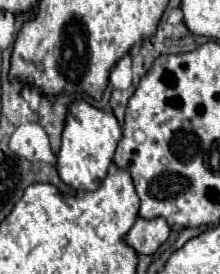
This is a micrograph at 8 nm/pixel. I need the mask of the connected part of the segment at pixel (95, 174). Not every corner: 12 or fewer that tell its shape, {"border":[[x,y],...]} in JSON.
{"border":[[83,100],[67,114],[57,172],[75,192],[107,176],[121,126]]}

